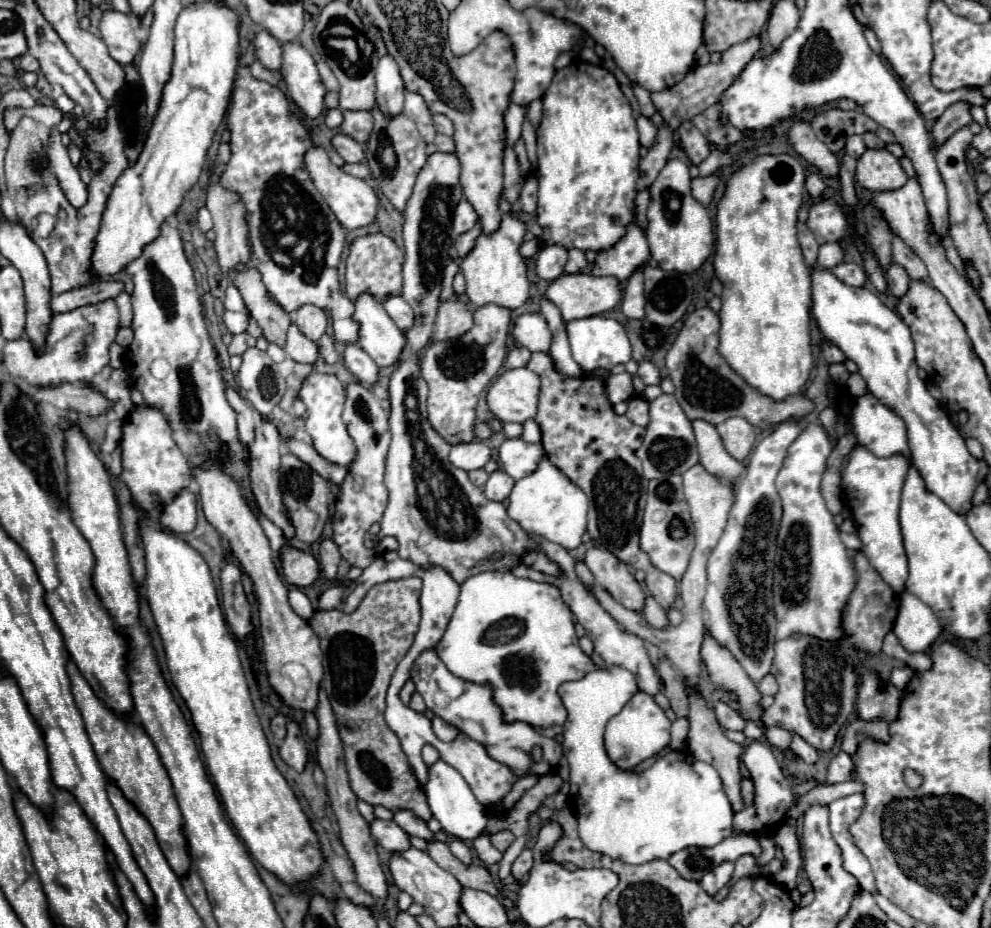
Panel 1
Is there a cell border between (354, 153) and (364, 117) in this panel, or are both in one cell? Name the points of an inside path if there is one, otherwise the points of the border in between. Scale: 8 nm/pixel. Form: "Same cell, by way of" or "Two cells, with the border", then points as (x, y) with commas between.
Two cells, with the border (339, 132), (345, 134), (346, 136), (349, 136), (350, 138), (353, 138), (354, 140), (356, 140), (356, 142), (359, 142), (361, 145), (364, 146)

